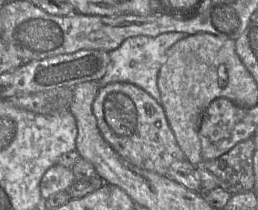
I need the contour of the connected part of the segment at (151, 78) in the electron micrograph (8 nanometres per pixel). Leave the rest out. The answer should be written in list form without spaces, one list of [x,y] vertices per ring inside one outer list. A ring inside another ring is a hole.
[[[168,32],[157,36],[139,35],[126,39],[118,48],[108,52],[110,62],[107,72],[100,80],[96,81],[99,89],[115,82],[131,83],[160,102],[157,80],[159,71],[167,59],[167,51],[187,35],[183,32]]]

